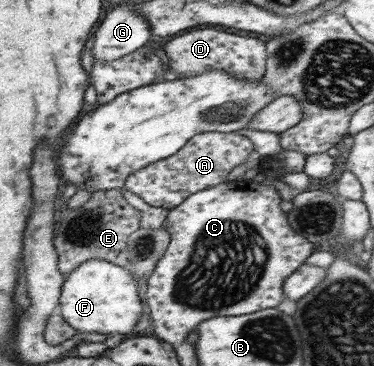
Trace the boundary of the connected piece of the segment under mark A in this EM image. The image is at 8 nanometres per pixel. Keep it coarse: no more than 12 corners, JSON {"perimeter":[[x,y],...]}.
{"perimeter":[[237,131],[200,133],[124,189],[171,211],[224,184],[252,152]]}

